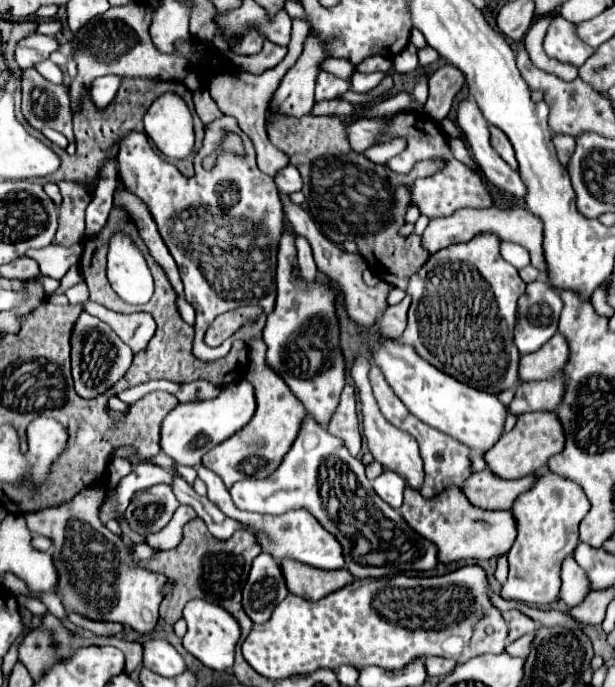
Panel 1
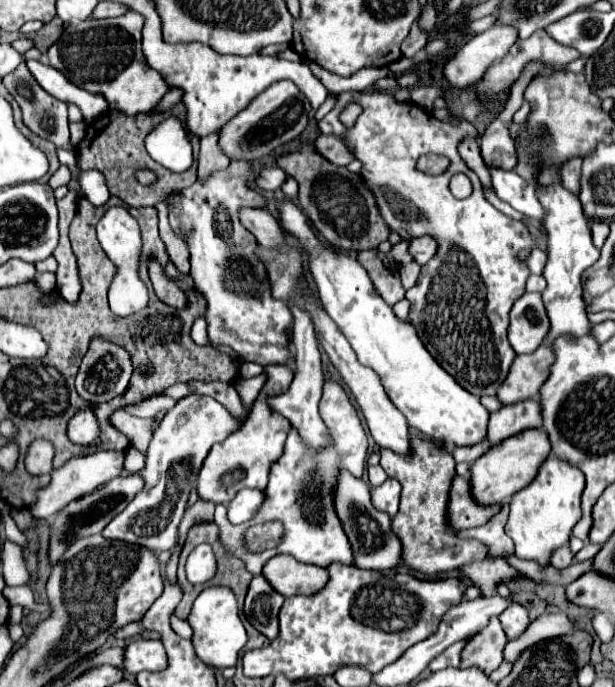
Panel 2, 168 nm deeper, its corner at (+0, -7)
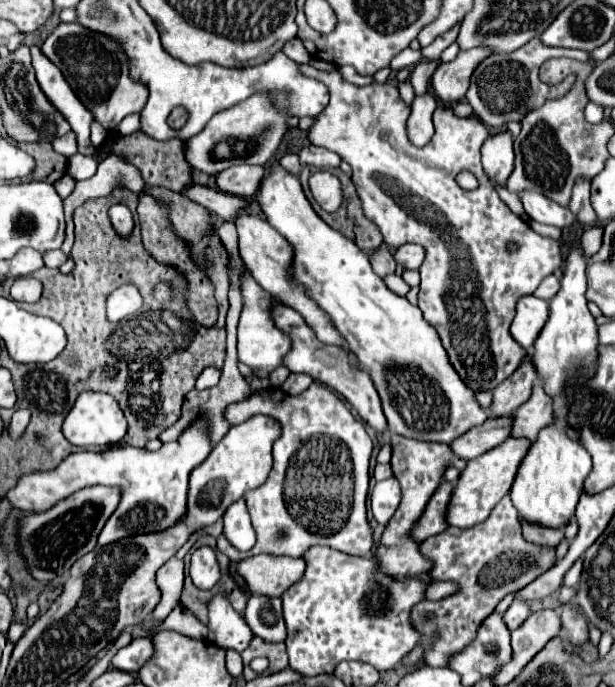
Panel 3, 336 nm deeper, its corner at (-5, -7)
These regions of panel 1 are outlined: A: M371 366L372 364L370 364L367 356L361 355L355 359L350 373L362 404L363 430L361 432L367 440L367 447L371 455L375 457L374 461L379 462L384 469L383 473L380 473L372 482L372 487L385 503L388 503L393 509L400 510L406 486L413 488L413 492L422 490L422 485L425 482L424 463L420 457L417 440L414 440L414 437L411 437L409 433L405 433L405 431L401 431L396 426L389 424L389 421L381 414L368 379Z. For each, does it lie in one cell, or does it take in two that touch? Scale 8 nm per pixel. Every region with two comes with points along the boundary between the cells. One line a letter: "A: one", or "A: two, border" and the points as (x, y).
A: two, border (384, 470), (396, 472), (406, 485)

